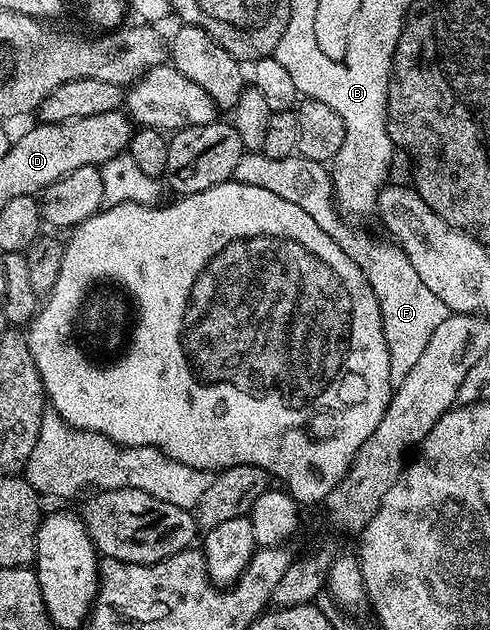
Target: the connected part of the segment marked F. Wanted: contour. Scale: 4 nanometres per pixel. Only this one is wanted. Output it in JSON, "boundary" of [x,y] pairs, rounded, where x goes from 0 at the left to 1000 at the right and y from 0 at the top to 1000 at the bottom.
{"boundary":[[[502,240],[496,251],[488,251],[488,263],[480,263],[476,284],[486,292],[531,295],[535,302],[553,302],[553,308],[569,308],[569,314],[586,314],[586,321],[602,321],[602,327],[622,335],[643,359],[651,359],[651,365],[659,365],[659,371],[667,371],[667,378],[676,378],[676,384],[684,384],[684,390],[692,390],[692,397],[700,397],[700,403],[708,403],[708,410],[716,410],[716,416],[741,429],[773,479],[798,600],[804,606],[831,600],[831,587],[839,587],[855,562],[863,562],[863,549],[871,549],[888,517],[896,517],[896,511],[904,511],[904,505],[920,497],[904,479],[896,479],[896,473],[888,473],[888,467],[880,467],[880,460],[871,460],[871,454],[863,454],[824,397],[812,394],[808,386],[784,387],[778,381],[759,381],[749,370],[718,362],[712,357],[718,354],[688,329],[673,268],[635,251],[600,244],[555,254],[535,240]]]}

